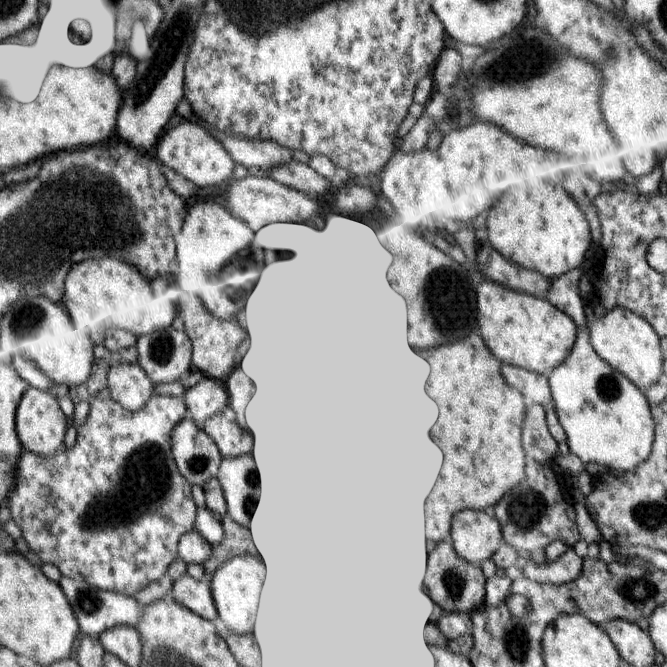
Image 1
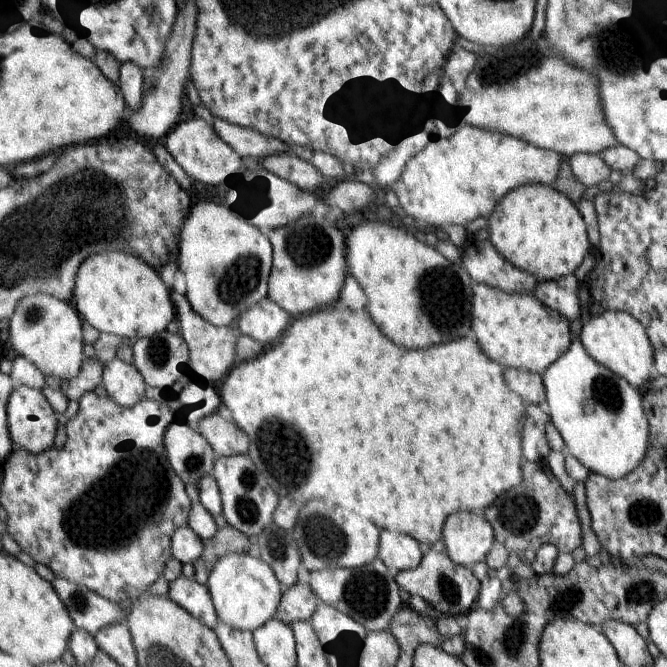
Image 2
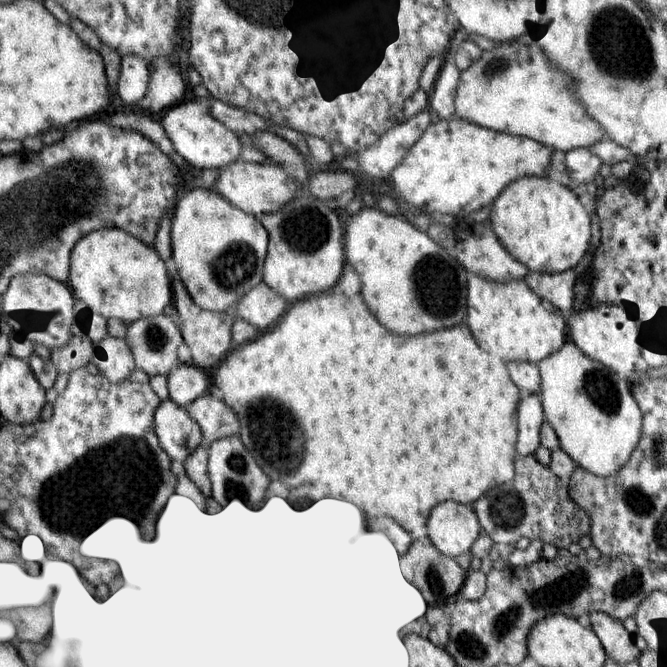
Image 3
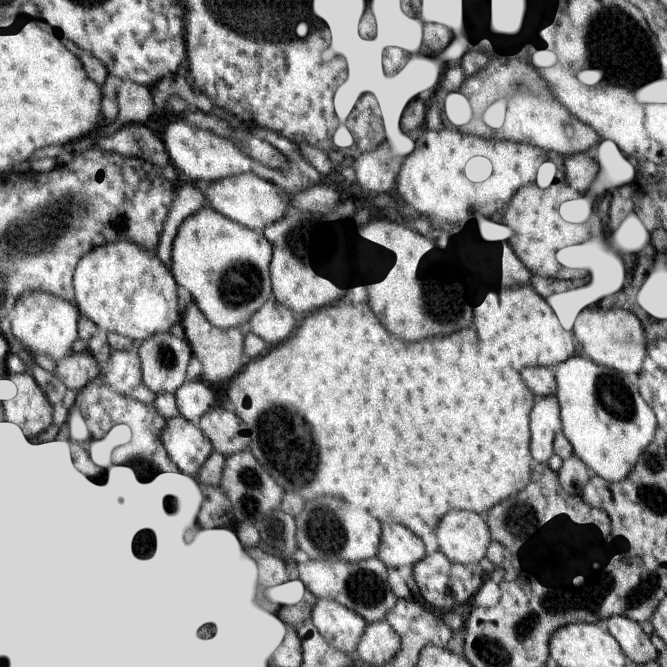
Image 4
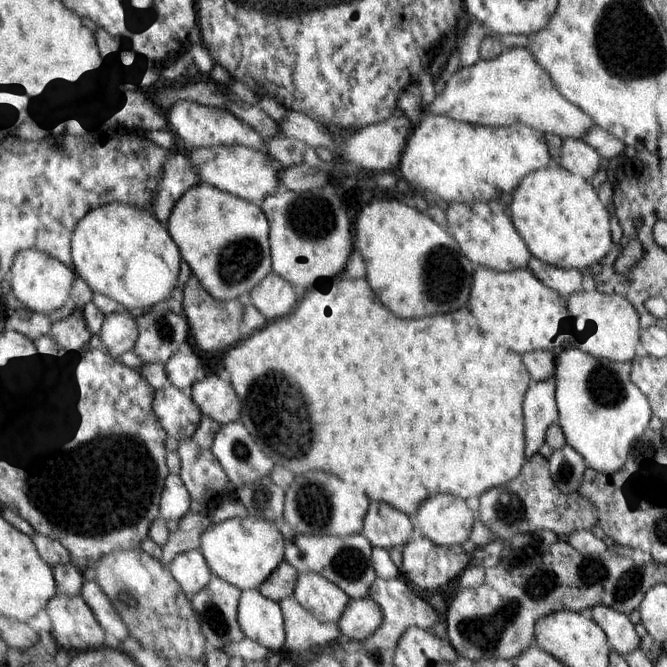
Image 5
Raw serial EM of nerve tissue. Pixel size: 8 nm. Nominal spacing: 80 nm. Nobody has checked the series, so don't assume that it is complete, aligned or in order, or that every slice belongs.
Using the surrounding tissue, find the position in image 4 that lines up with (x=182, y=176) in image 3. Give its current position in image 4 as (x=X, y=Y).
(x=185, y=193)

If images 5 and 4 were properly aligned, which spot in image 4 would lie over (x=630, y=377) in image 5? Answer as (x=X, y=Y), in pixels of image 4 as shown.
(x=636, y=385)

